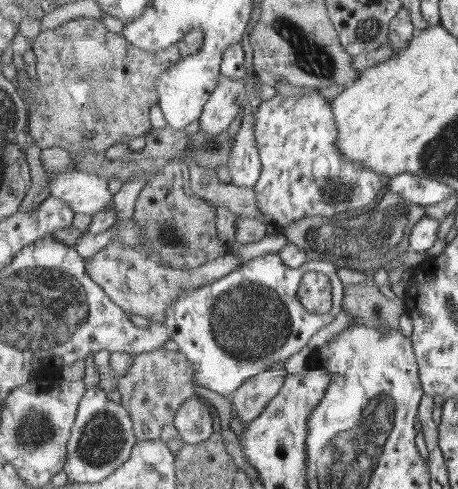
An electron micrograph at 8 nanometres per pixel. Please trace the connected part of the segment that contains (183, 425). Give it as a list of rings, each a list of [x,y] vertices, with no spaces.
[[[197,396],[191,397],[180,407],[173,423],[186,444],[204,442],[217,430],[213,409]]]

